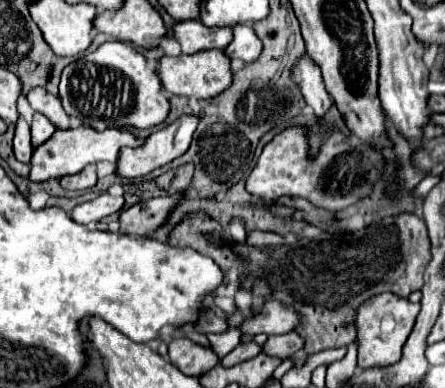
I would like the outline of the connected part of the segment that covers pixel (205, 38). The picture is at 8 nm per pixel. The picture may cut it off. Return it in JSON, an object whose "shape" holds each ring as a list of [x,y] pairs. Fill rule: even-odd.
{"shape":[[[200,19],[176,21],[174,37],[182,45],[182,53],[196,53],[202,49],[224,49],[232,41],[230,27],[206,27]]]}

